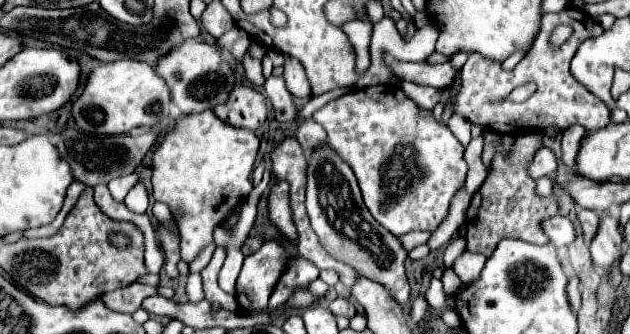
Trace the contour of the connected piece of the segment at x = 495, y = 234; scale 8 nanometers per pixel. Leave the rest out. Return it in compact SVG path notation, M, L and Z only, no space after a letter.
M524 131L524 133L518 135L510 157L496 155L492 159L492 173L486 177L482 187L474 193L472 203L468 207L466 241L470 239L470 245L468 245L470 251L484 253L484 255L490 257L492 251L496 249L498 241L504 239L504 237L522 239L522 241L528 241L528 243L534 243L534 245L548 243L548 237L540 229L540 221L548 219L548 217L554 217L558 207L556 207L556 201L540 199L540 197L534 195L536 181L530 179L528 173L526 173L528 161L532 159L532 155L538 147L542 147L540 135L536 131L532 131L532 133Z

